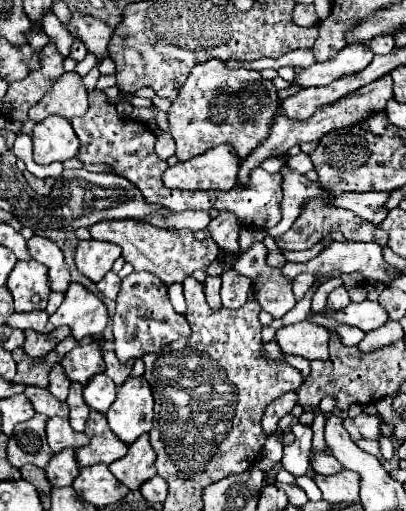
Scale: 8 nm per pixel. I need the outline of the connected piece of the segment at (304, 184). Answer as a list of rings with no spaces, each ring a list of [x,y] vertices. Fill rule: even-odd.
[[[283,167],[281,171],[285,171],[285,175],[283,175],[283,189],[285,189],[285,197],[287,199],[283,199],[283,219],[273,227],[273,229],[269,229],[267,233],[271,235],[271,237],[279,237],[281,233],[285,233],[291,225],[293,225],[293,221],[299,217],[299,213],[301,213],[301,203],[305,201],[305,199],[313,199],[315,195],[323,195],[323,191],[321,191],[321,187],[317,187],[317,181],[309,181],[305,175],[301,175],[301,173],[293,173],[293,171],[287,171],[287,167]]]

